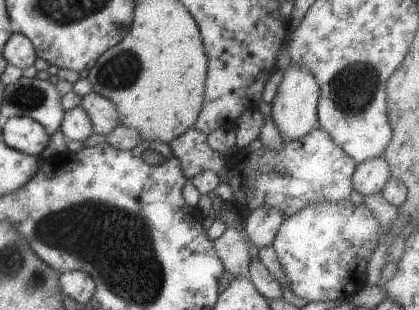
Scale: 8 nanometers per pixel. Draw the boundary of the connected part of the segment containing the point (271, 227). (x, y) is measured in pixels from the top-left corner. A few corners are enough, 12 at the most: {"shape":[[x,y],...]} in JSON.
{"shape":[[276,207],[250,211],[243,230],[259,249],[270,245],[284,215]]}

